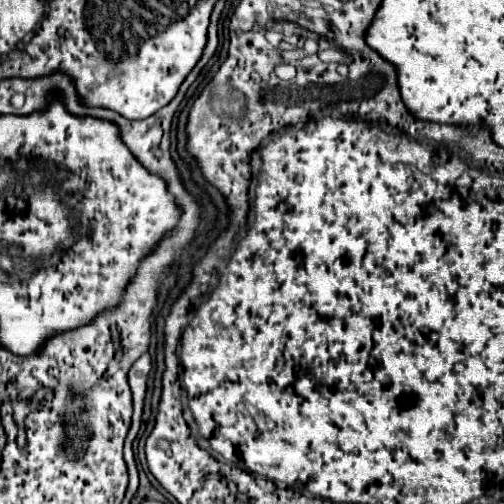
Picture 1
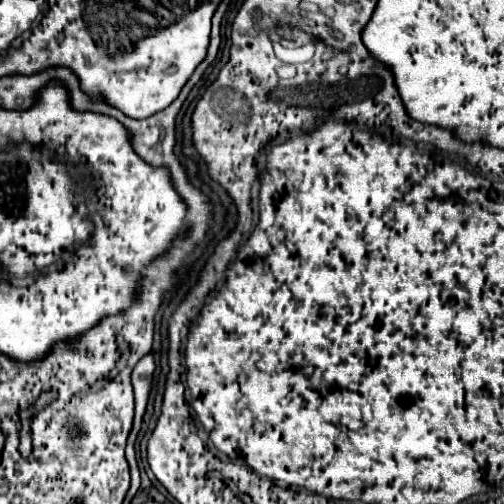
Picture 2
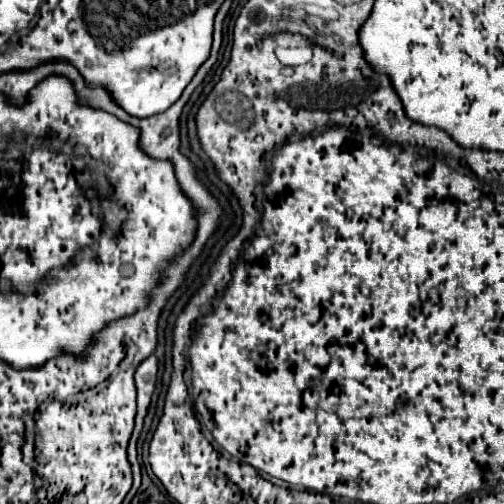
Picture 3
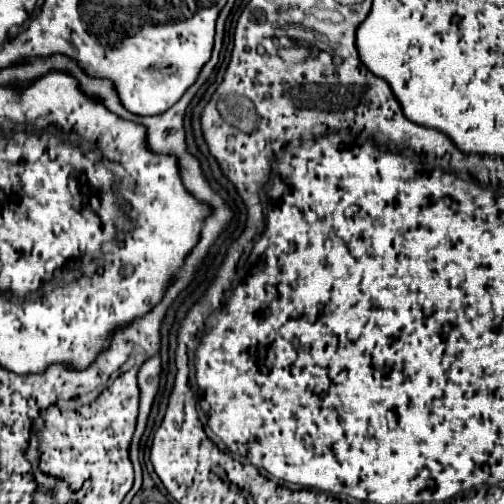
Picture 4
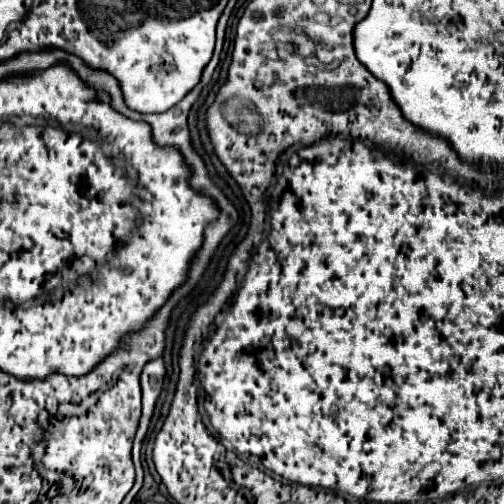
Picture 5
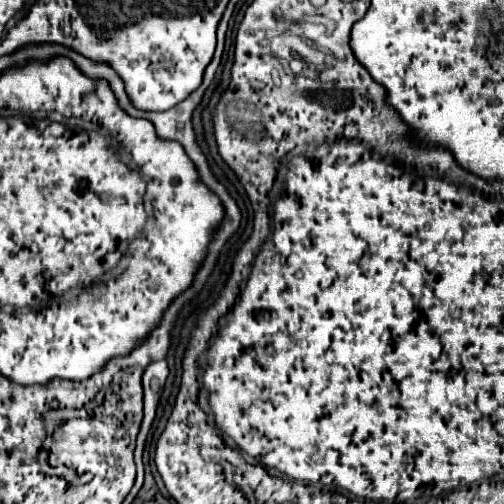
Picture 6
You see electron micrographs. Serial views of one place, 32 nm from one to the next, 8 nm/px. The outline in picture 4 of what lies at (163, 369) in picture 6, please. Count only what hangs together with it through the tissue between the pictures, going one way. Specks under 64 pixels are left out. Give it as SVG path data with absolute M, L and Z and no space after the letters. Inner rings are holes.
M154 356L152 360L144 362L144 368L140 368L140 376L138 376L138 384L140 384L140 416L138 416L138 424L136 424L136 432L132 438L132 448L130 448L130 460L136 468L136 482L134 484L142 484L142 472L140 470L140 460L138 460L138 450L140 450L140 438L146 430L146 422L154 404L154 398L158 394L160 388L160 374L162 374L162 362L160 356Z

